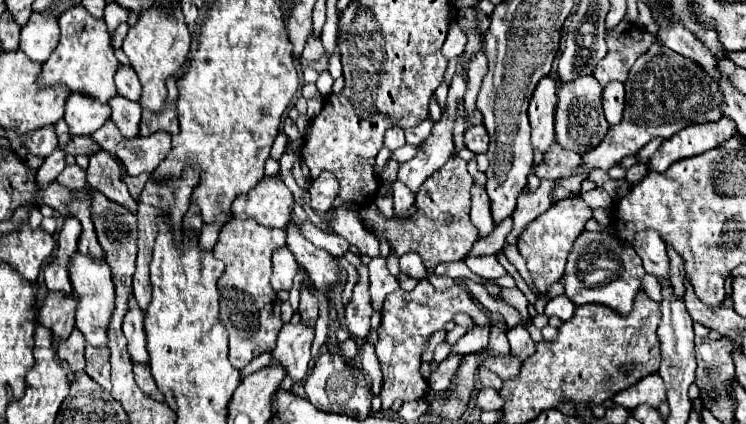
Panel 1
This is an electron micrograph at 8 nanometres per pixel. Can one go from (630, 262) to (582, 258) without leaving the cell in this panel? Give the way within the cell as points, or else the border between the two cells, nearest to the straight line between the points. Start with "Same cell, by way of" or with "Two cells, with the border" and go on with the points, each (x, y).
Same cell, by way of (606, 251)

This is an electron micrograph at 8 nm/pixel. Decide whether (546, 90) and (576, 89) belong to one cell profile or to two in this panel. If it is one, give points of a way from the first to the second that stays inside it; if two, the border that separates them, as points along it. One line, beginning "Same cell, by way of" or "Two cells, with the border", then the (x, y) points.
Two cells, with the border (556, 143), (554, 117), (556, 105), (558, 102), (558, 84)

